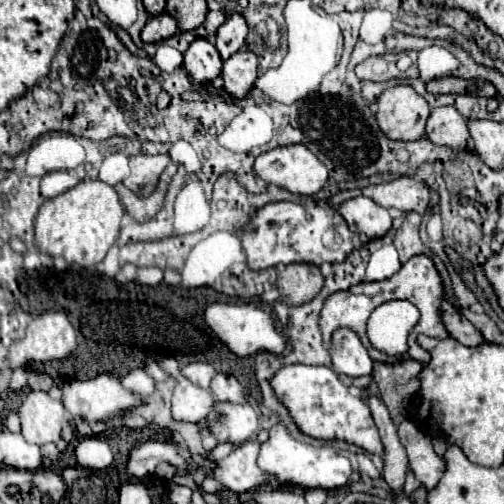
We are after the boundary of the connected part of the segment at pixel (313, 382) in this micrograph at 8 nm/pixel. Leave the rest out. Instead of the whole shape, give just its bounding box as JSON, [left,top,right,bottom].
[274,366,384,454]

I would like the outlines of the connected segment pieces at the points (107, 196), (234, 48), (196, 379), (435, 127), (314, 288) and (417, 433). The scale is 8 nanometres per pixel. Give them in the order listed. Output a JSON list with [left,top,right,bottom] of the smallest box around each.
[[36,180,124,266],[214,14,248,60],[182,362,216,388],[426,106,470,152],[276,264,324,306],[398,420,446,490]]

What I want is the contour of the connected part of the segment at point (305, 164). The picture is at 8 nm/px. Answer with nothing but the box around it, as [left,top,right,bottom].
[252,144,328,196]

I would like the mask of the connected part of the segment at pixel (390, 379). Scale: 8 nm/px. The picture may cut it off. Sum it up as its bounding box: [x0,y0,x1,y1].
[374,359,422,424]

